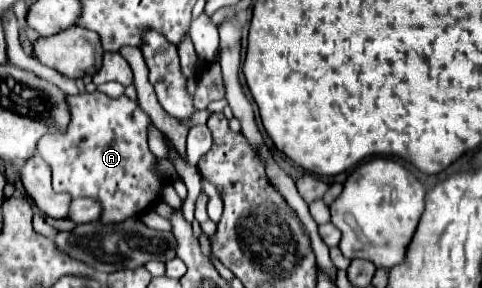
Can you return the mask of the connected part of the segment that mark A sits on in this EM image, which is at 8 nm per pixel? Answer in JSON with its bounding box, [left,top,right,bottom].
[37,92,161,220]

